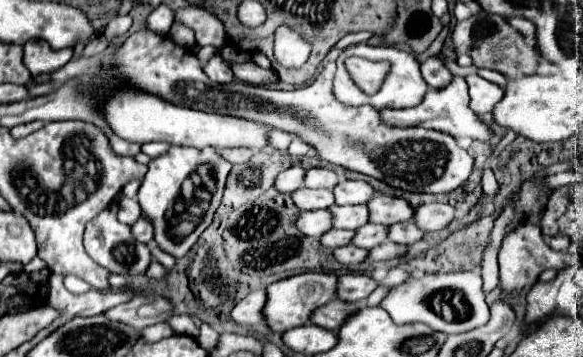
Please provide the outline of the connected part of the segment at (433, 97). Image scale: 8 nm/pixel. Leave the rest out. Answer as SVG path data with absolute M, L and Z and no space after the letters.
M453 77L451 83L443 89L429 89L425 99L411 109L383 109L381 121L389 127L425 127L435 129L441 133L447 133L451 137L471 137L479 141L489 141L491 131L483 125L479 117L469 109L469 97L467 97L467 83L463 77Z

